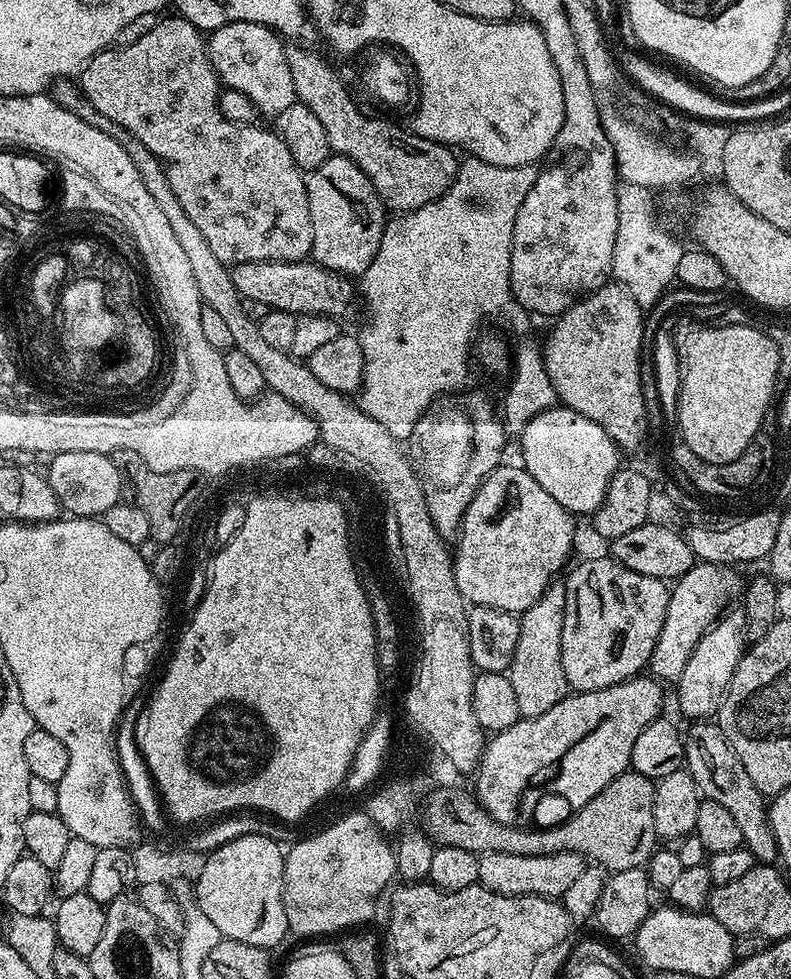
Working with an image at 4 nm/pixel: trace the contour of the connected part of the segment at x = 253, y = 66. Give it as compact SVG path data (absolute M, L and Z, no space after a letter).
M230 22L211 29L206 43L208 57L221 85L246 94L261 117L283 117L284 111L297 103L286 44L274 29L258 22Z

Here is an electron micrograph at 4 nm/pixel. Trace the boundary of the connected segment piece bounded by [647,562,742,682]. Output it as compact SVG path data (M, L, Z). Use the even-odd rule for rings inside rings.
M697 562L685 576L671 585L666 606L666 622L662 622L662 634L654 646L654 654L648 660L647 671L661 682L675 682L680 679L686 662L704 637L708 629L724 615L732 599L742 592L742 579L735 567L727 564Z

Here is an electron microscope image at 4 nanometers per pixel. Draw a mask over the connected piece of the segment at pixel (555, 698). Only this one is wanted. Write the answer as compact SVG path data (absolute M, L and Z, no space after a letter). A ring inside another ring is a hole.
M557 578L519 617L518 646L514 646L514 658L506 675L518 701L521 717L546 714L550 706L558 706L570 689L566 682L566 670L562 670L562 618L566 614L566 590L564 580Z

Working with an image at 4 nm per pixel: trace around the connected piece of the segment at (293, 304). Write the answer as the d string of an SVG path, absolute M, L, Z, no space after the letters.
M311 259L298 262L246 262L231 269L232 281L238 294L244 300L266 302L271 310L277 308L283 312L294 312L302 316L334 316L344 318L352 308L352 299L357 299L358 292L351 279L339 272L326 270L321 264Z

